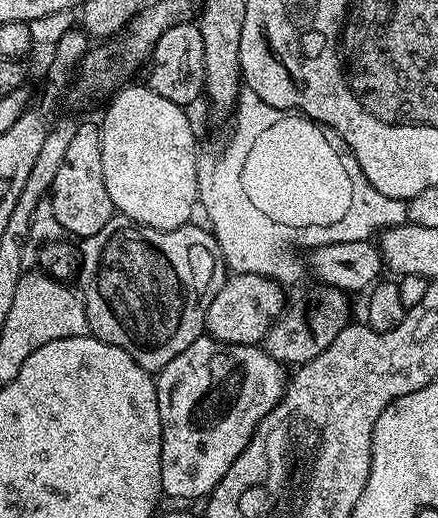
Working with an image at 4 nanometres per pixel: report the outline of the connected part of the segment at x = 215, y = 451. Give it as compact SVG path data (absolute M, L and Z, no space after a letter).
M200 336L185 352L173 356L155 378L157 408L161 412L163 447L161 448L161 488L171 498L206 499L213 488L229 472L233 460L249 444L257 424L283 399L287 390L289 374L284 363L269 356L262 345L226 346L210 336Z

